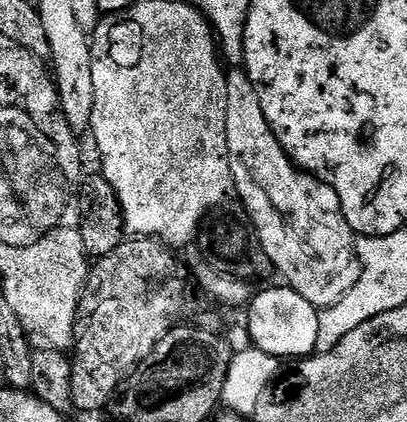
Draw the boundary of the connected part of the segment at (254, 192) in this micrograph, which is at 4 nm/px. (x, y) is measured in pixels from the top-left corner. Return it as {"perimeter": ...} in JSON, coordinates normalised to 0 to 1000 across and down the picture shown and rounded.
{"perimeter":[[[602,166],[565,168],[560,201],[560,334],[565,374],[575,389],[575,431],[592,479],[614,505],[617,519],[644,571],[654,607],[671,640],[695,652],[700,668],[732,690],[779,732],[826,723],[885,666],[887,630],[872,628],[880,566],[840,502],[840,479],[830,460],[789,424],[749,408],[693,351],[683,318],[663,301],[658,277],[644,256],[644,232],[634,225],[627,190]]]}

